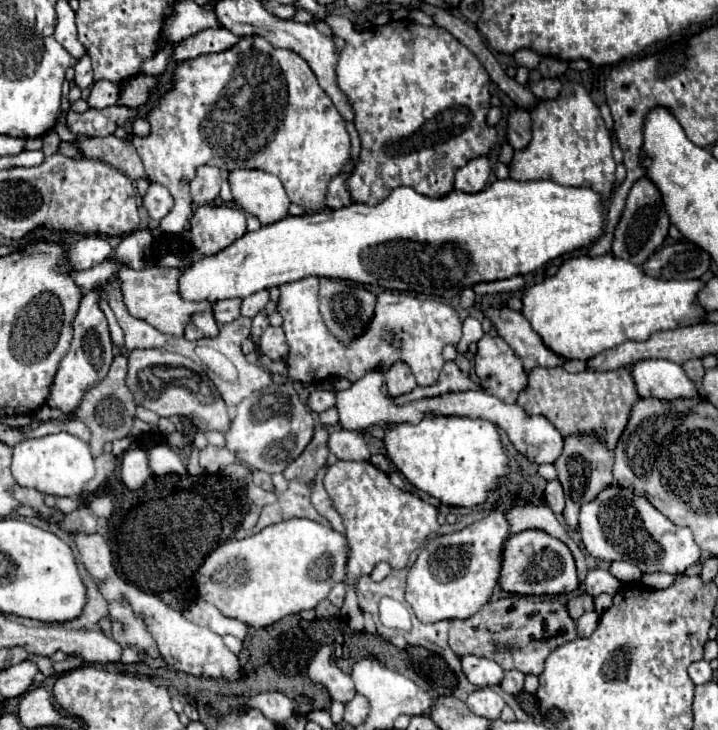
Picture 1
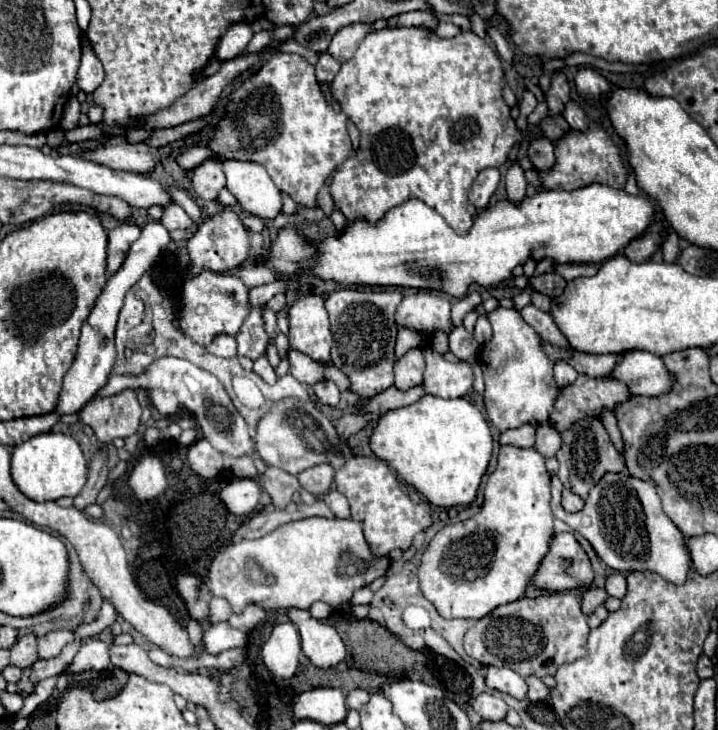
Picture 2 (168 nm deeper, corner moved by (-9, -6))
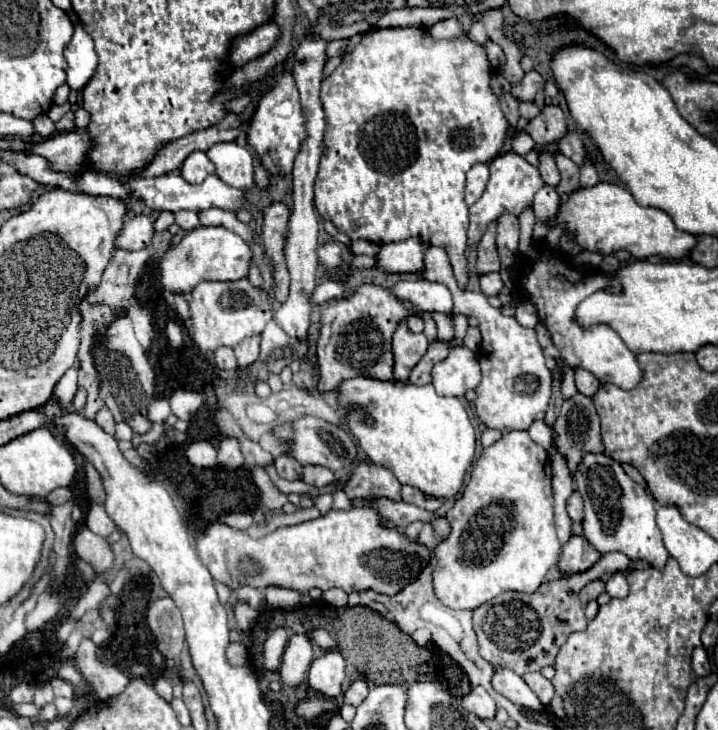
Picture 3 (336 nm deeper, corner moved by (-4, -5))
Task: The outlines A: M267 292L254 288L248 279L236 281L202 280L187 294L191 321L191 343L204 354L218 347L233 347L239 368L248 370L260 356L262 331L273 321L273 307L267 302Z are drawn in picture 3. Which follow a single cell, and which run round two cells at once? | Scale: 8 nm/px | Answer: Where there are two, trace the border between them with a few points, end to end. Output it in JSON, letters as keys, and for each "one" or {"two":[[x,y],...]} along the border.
{"A":{"two":[[260,334],[251,334],[233,347]]}}

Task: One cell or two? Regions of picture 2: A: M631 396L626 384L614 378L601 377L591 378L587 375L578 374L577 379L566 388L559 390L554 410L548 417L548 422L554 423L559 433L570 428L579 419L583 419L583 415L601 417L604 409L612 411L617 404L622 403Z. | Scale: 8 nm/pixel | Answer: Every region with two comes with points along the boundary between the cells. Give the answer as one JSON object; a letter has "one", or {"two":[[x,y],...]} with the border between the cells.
{"A":"one"}

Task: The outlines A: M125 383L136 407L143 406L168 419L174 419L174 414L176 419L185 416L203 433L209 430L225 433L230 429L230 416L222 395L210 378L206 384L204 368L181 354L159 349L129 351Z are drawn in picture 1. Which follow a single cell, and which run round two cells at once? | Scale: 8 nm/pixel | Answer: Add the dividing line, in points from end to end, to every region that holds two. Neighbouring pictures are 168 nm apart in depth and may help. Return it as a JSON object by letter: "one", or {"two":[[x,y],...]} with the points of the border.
{"A":"one"}

